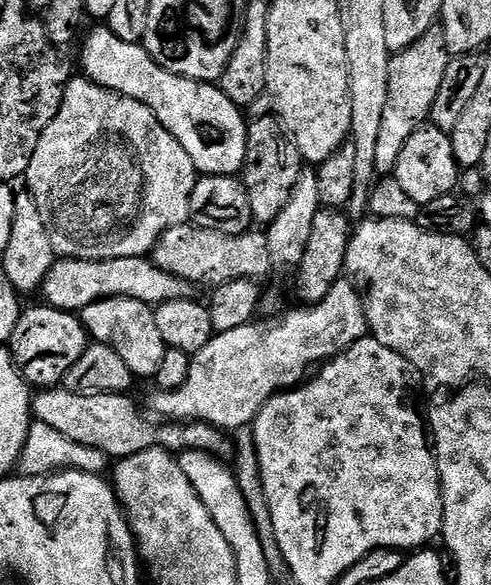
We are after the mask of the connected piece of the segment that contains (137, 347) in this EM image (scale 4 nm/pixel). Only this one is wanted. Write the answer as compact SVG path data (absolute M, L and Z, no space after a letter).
M111 296L108 300L98 300L85 306L81 319L88 337L94 343L109 346L117 354L121 354L121 359L125 361L125 366L129 366L132 377L155 377L168 346L161 338L161 330L157 330L157 318L152 305L124 296Z

